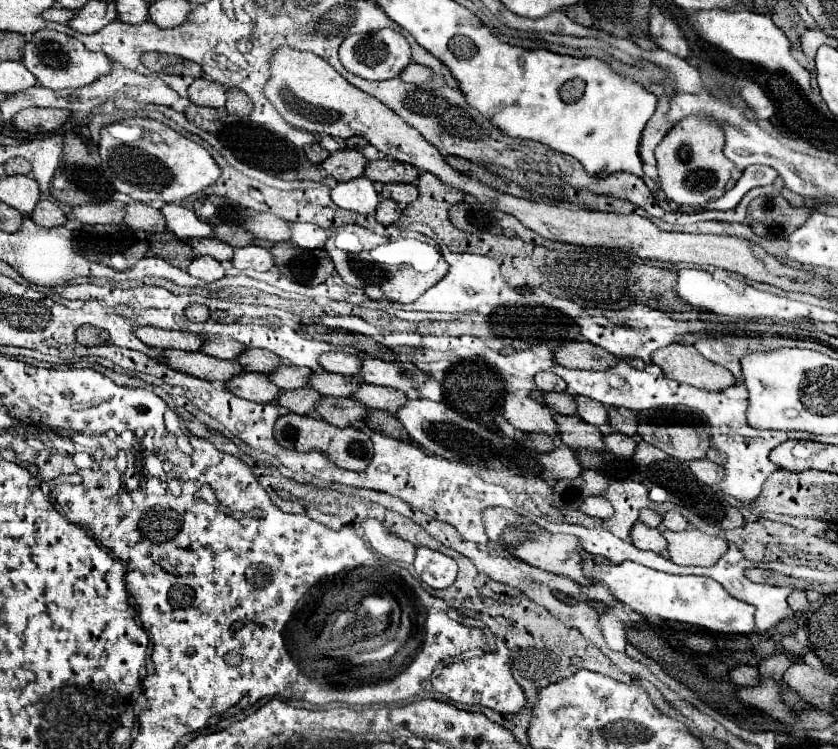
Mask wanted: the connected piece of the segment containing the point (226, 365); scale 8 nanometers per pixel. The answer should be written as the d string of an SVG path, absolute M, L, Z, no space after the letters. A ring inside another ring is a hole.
M165 349L165 365L189 373L207 381L229 381L233 375L239 375L243 369L235 361L215 359L201 351L181 351L181 349Z

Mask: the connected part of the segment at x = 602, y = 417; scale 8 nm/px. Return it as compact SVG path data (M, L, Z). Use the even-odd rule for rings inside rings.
M575 397L577 403L577 417L581 417L585 423L591 423L595 427L607 423L607 409L599 401L591 401L587 397Z

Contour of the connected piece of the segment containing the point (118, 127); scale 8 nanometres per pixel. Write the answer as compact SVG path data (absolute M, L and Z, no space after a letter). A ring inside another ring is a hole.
M141 117L121 119L101 127L99 157L101 169L111 179L113 187L119 193L143 203L183 201L189 195L213 185L221 175L221 169L201 145L185 139L165 123Z

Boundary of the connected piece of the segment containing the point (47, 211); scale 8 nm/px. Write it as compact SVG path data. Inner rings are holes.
M43 199L43 201L39 201L39 205L33 209L31 221L37 223L37 225L43 225L43 227L57 227L57 225L65 225L67 215L65 215L65 211L63 211L55 201Z

